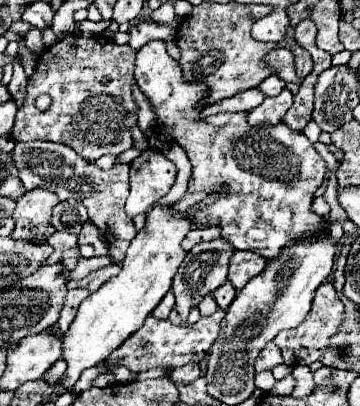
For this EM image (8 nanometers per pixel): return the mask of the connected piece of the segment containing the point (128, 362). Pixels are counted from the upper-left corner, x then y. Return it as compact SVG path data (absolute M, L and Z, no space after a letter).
M217 309L213 315L209 317L201 317L195 325L187 325L187 327L177 327L171 321L161 321L155 317L147 317L143 327L133 333L119 349L115 349L109 357L109 361L117 363L117 365L125 365L135 373L153 369L153 367L181 367L185 363L199 363L203 361L203 357L207 355L207 351L211 349L213 341L219 335L219 323L225 317L223 309Z

